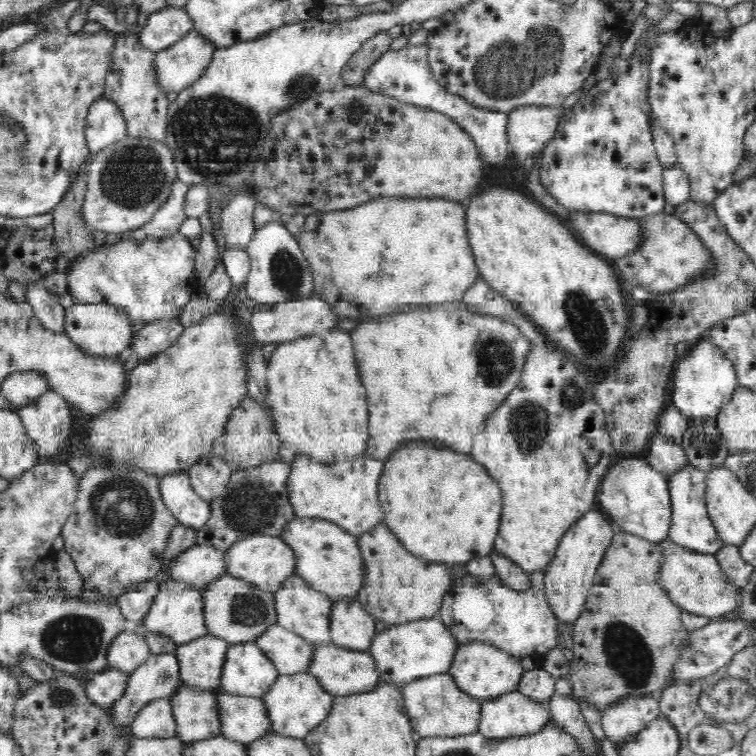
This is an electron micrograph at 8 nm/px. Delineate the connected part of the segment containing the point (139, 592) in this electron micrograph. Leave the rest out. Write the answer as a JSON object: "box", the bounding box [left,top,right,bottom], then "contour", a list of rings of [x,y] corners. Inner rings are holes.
{"box":[116,579,158,628],"contour":[[[152,579],[128,589],[126,593],[116,598],[116,602],[123,611],[123,615],[132,623],[134,628],[137,628],[138,624],[141,624],[144,620],[158,591],[158,581]]]}

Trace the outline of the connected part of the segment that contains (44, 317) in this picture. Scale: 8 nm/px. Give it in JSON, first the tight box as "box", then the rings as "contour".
{"box":[26,286,66,334],"contour":[[[26,286],[26,301],[34,309],[35,316],[43,328],[62,334],[65,326],[66,309],[60,305],[59,297],[40,286]]]}

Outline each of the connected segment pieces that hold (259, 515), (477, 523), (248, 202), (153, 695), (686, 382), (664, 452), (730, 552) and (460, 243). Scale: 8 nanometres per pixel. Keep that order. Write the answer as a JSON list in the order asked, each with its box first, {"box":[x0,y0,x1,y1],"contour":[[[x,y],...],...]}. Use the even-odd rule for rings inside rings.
[{"box":[196,460,296,551],"contour":[[[280,460],[232,471],[225,492],[209,502],[211,516],[207,525],[196,532],[197,544],[210,545],[226,551],[235,542],[243,541],[254,534],[280,536],[285,533],[285,528],[296,518],[287,493],[290,476],[291,465]]]},{"box":[379,442,502,566],"contour":[[[410,442],[386,460],[379,480],[384,524],[408,552],[432,562],[452,566],[486,557],[494,550],[502,516],[502,492],[498,484],[470,456],[436,450],[434,442],[428,444]]]},{"box":[220,193,256,253],"contour":[[[240,193],[224,206],[220,226],[230,253],[245,253],[250,244],[255,232],[253,214],[256,204],[253,196]]]},{"box":[110,651,182,727],"contour":[[[166,651],[165,654],[150,654],[146,662],[131,672],[126,693],[118,701],[113,702],[110,711],[114,713],[114,721],[120,723],[122,727],[130,727],[140,710],[150,701],[170,698],[178,690],[178,684],[182,684],[181,678],[178,678],[178,665],[178,657],[174,651]]]},{"box":[673,340,741,418],"contour":[[[708,340],[695,342],[690,354],[684,356],[675,366],[673,407],[689,418],[715,418],[719,408],[728,403],[734,392],[741,387],[737,380],[736,369]]]},{"box":[645,434,688,476],"contour":[[[654,434],[650,439],[650,448],[645,459],[654,470],[669,476],[688,466],[685,450],[679,441],[667,436]]]},{"box":[713,545,755,587],"contour":[[[724,545],[718,553],[713,554],[719,561],[723,575],[735,586],[743,587],[755,570],[752,563],[746,562],[739,553],[738,546]]]},{"box":[297,198,480,318],"contour":[[[380,198],[348,210],[308,215],[297,241],[313,275],[314,293],[350,318],[378,318],[400,312],[410,304],[460,301],[480,278],[467,227],[464,228],[464,214],[464,206],[444,198]]]}]

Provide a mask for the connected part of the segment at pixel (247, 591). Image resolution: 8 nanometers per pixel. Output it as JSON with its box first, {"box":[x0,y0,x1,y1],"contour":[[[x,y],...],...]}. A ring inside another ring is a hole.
{"box":[202,573,277,645],"contour":[[[224,573],[222,577],[207,584],[202,590],[204,591],[203,614],[207,630],[216,638],[223,638],[232,645],[254,641],[272,625],[277,624],[274,593],[259,589],[247,579],[234,578],[232,575]]]}

